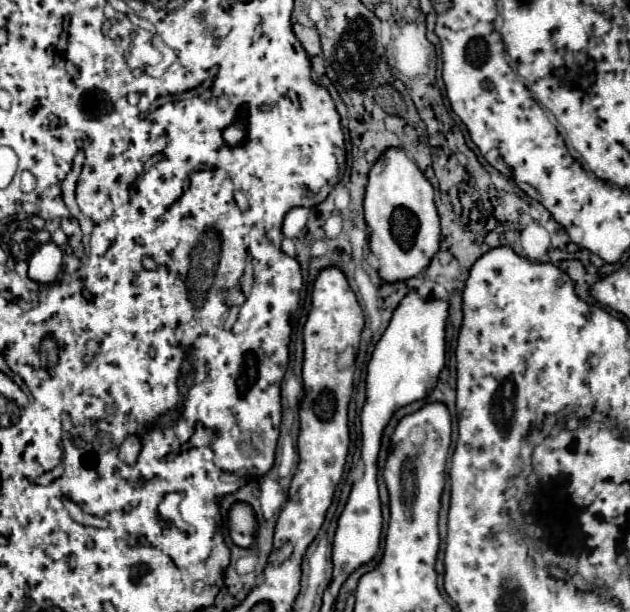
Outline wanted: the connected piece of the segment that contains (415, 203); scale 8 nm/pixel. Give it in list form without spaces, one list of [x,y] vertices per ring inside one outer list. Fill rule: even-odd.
[[[388,148],[372,166],[364,198],[364,218],[370,230],[370,250],[378,258],[378,272],[386,282],[418,276],[440,246],[434,188],[416,162],[400,148]]]

